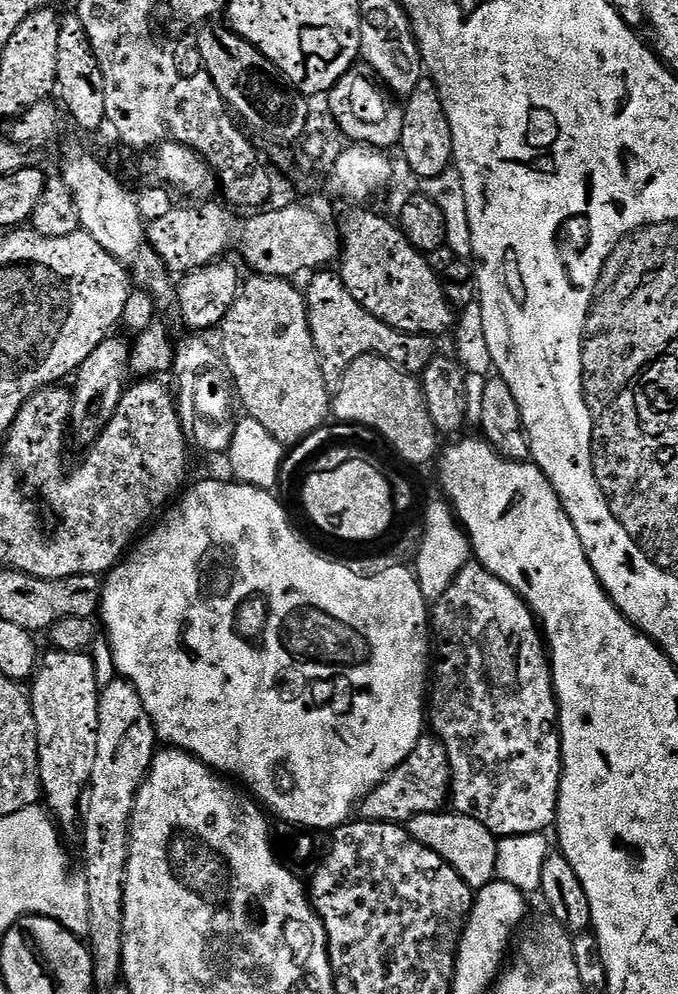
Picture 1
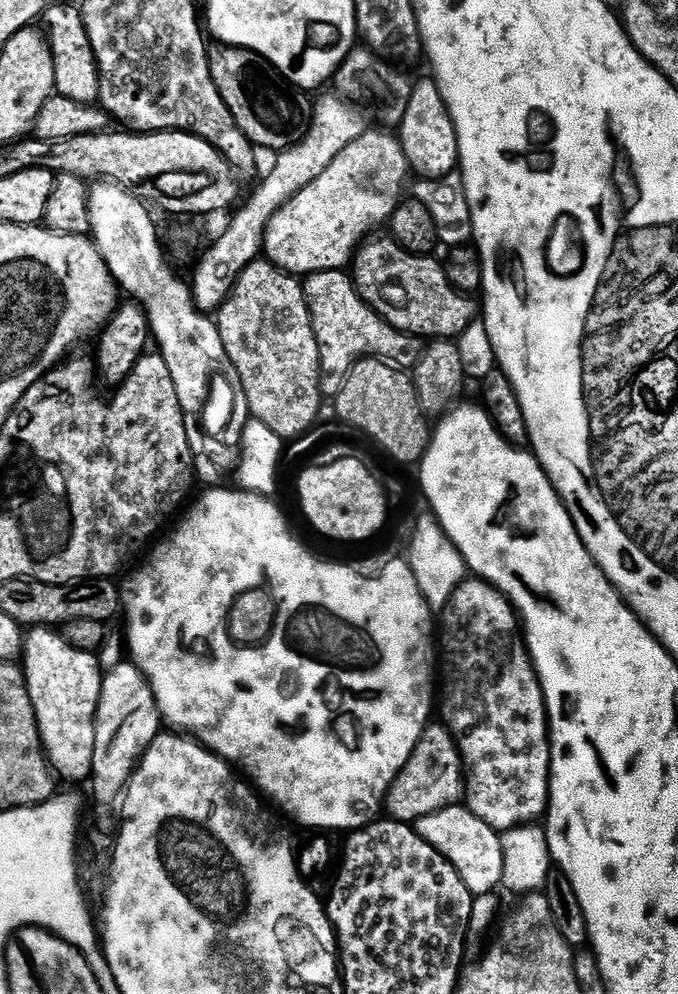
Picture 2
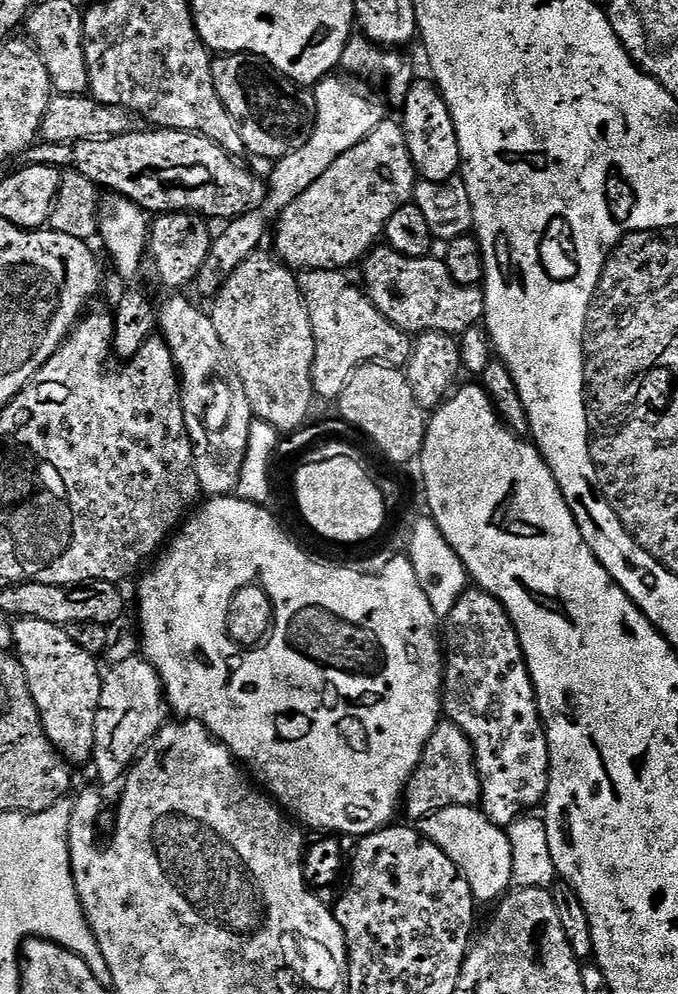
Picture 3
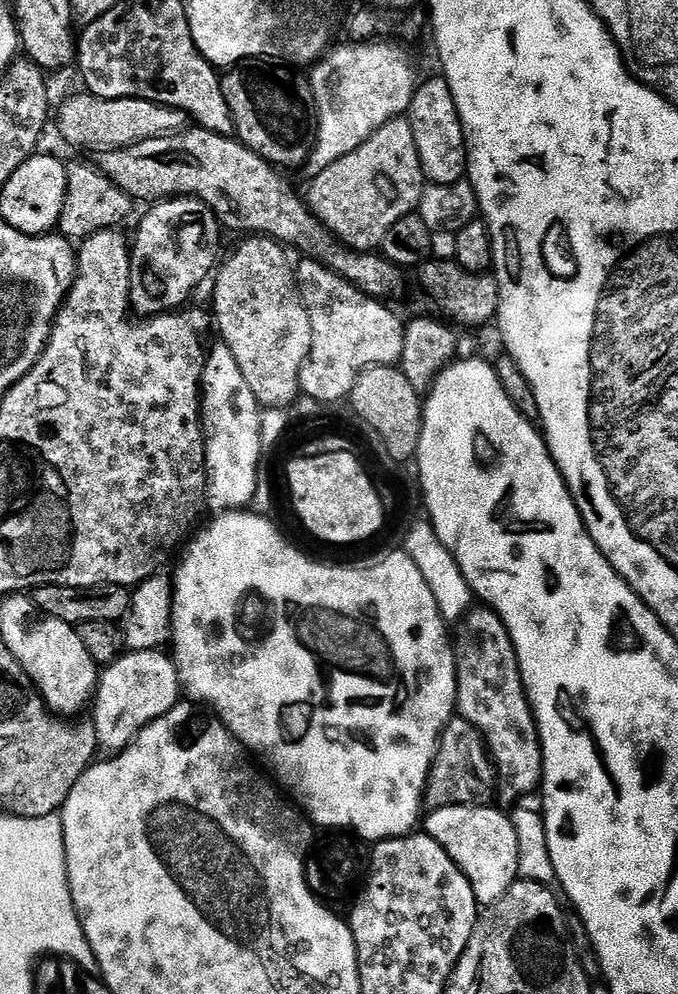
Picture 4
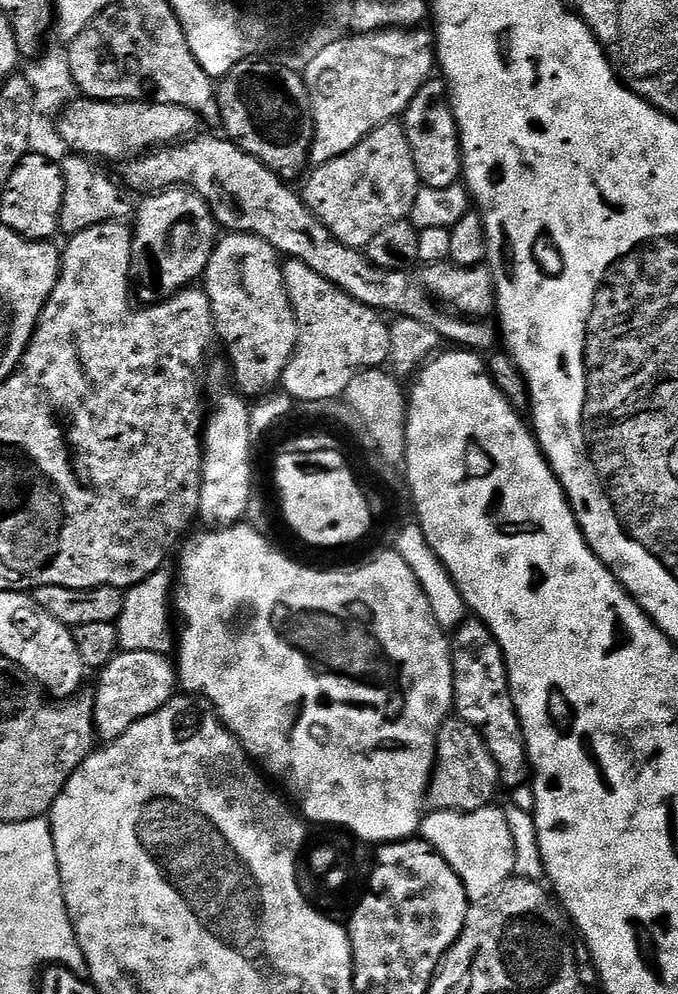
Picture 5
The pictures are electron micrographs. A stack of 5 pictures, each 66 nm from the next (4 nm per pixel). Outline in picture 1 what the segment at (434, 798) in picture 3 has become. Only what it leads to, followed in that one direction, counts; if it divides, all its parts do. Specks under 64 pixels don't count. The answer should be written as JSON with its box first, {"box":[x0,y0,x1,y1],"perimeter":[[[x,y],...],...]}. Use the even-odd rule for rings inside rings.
{"box":[358,734,449,822],"perimeter":[[[428,734],[417,742],[411,754],[395,770],[359,801],[358,812],[366,820],[407,822],[418,814],[441,811],[449,796],[448,755],[440,741]]]}

